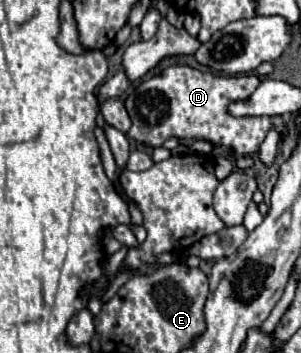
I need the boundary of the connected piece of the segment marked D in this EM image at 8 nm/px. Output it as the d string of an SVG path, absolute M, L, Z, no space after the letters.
M171 65L163 73L141 81L125 99L127 113L131 117L131 129L127 131L137 143L159 147L169 137L177 139L203 139L213 145L225 145L235 149L237 155L255 157L261 141L271 127L283 129L281 117L233 117L227 107L239 99L251 97L259 87L257 75L225 77L211 71L199 71L189 65Z

